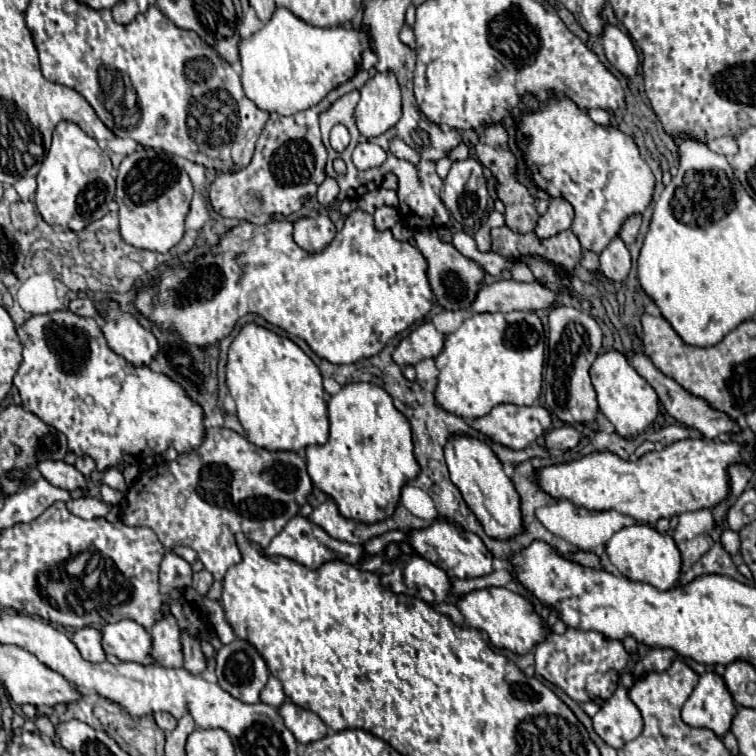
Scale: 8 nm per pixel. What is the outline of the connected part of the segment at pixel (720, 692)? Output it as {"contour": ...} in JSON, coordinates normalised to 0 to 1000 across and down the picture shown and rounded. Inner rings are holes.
{"contour":[[[933,889],[925,894],[917,918],[901,937],[901,950],[909,960],[938,963],[951,976],[967,966],[972,944],[975,934],[956,905],[956,897],[946,889]]]}

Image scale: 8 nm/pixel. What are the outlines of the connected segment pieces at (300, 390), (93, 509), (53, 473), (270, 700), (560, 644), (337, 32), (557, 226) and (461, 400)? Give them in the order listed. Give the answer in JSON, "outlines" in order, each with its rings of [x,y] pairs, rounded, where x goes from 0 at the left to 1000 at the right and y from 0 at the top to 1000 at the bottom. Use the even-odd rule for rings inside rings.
{"outlines":[[[[327,429],[319,434],[303,460],[300,476],[300,511],[313,534],[313,553],[327,571],[327,579],[351,595],[382,595],[396,598],[406,590],[425,590],[435,579],[433,532],[422,487],[414,476],[382,447],[374,447],[353,434]]],[[[118,656],[102,659],[102,661],[91,661],[89,669],[91,669],[94,680],[99,680],[104,685],[115,685],[115,688],[139,685],[149,672],[147,667],[142,667],[136,661],[128,661],[128,659],[118,659]]],[[[62,608],[62,611],[52,614],[49,624],[57,632],[62,632],[70,643],[78,643],[83,648],[99,648],[99,646],[107,646],[112,651],[118,648],[118,640],[115,640],[112,630],[104,622],[99,622],[99,616],[91,616],[81,608],[78,611],[65,611]]],[[[356,894],[356,902],[353,902],[351,913],[345,915],[345,929],[358,931],[361,937],[369,937],[377,929],[377,915],[374,915],[369,899],[364,899],[364,894]]],[[[750,831],[747,839],[726,839],[726,844],[708,857],[708,886],[724,902],[747,913],[761,929],[800,929],[819,905],[819,889],[829,878],[829,860],[821,847],[806,847],[795,836]]],[[[366,11],[358,21],[358,26],[340,40],[332,50],[324,50],[316,56],[316,74],[319,74],[319,108],[327,130],[337,135],[340,143],[353,148],[369,148],[374,153],[406,146],[425,135],[433,122],[456,106],[462,106],[478,82],[478,69],[488,61],[483,58],[485,42],[483,40],[456,40],[456,37],[417,37],[403,32],[401,26],[390,24],[380,11]]],[[[729,262],[726,267],[726,278],[713,288],[710,299],[708,299],[708,310],[713,315],[729,315],[745,304],[753,304],[758,294],[758,275],[755,270],[750,270],[750,265],[739,262]]],[[[642,413],[618,421],[602,439],[589,447],[586,466],[575,474],[581,489],[581,508],[575,516],[575,534],[589,545],[626,556],[642,550],[657,534],[705,537],[716,521],[721,476],[721,439],[708,413]]]]}

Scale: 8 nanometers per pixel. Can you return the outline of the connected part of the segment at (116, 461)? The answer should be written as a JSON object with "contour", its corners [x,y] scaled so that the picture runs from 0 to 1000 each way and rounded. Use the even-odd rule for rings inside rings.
{"contour":[[[91,407],[62,413],[62,415],[49,415],[49,418],[41,418],[38,423],[33,423],[22,434],[22,444],[25,444],[28,455],[30,455],[30,476],[25,481],[25,489],[20,495],[17,508],[28,521],[30,540],[36,545],[52,550],[62,563],[70,563],[75,571],[86,574],[91,598],[97,598],[104,606],[107,603],[120,603],[126,608],[131,624],[139,624],[142,619],[149,619],[149,616],[160,619],[160,616],[168,616],[168,614],[184,614],[189,606],[216,601],[221,593],[231,593],[237,601],[242,601],[242,598],[250,598],[250,595],[255,595],[255,593],[261,593],[266,587],[266,582],[269,582],[269,542],[261,534],[253,534],[253,529],[247,529],[247,524],[242,524],[242,513],[234,505],[229,505],[226,500],[221,500],[221,497],[216,497],[210,492],[202,492],[200,487],[179,487],[176,481],[168,481],[168,476],[163,476],[163,471],[152,468],[144,460],[144,455],[142,455],[142,450],[136,444],[134,429],[126,426],[123,421],[97,415]]]}

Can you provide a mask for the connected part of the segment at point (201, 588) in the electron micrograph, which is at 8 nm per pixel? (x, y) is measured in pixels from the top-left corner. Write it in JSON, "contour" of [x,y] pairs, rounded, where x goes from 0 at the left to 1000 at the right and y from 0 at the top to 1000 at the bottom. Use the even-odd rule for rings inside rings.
{"contour":[[[266,754],[266,757],[258,757],[258,759],[255,759],[255,772],[253,772],[253,775],[255,775],[263,786],[274,786],[274,780],[276,780],[279,772],[282,772],[279,757]]]}

